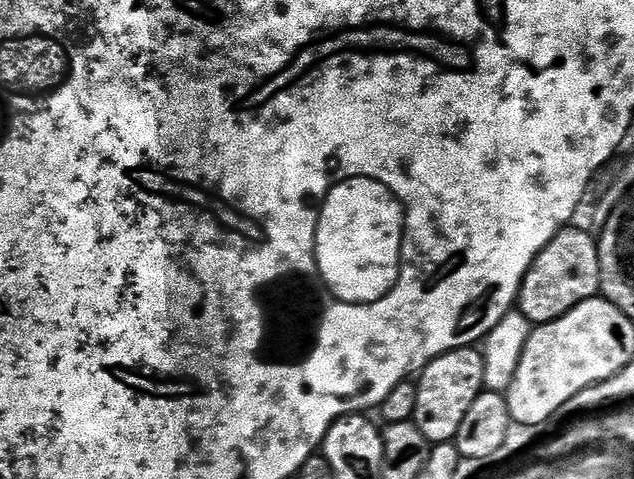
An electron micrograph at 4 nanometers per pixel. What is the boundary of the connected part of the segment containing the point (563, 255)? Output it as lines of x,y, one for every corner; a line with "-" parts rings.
576,226
560,230
537,254
529,266
519,288
518,311
530,320
532,325
548,324
561,318
573,306
586,300
594,300
600,295
601,262
599,245
594,235
582,232

